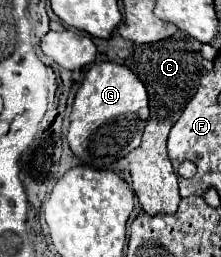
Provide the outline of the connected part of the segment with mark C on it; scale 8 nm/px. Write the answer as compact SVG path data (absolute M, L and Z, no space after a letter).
M177 32L175 36L163 42L135 46L133 64L129 68L141 78L141 82L145 84L149 92L151 114L149 114L139 148L135 148L127 158L129 158L133 190L141 202L141 208L147 214L163 214L163 212L173 214L181 200L179 188L177 188L177 176L167 156L167 134L171 126L177 122L177 118L181 116L187 102L193 98L195 88L199 84L201 70L203 70L203 58L199 52L201 46L203 44L195 42L191 36L183 32Z

